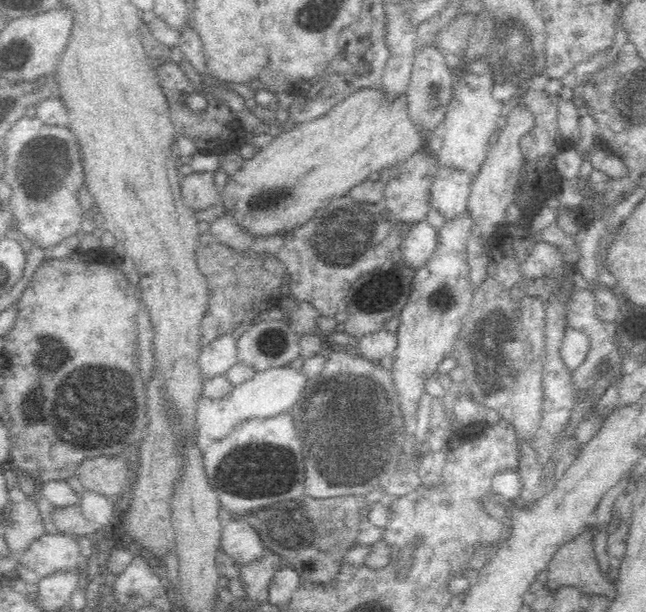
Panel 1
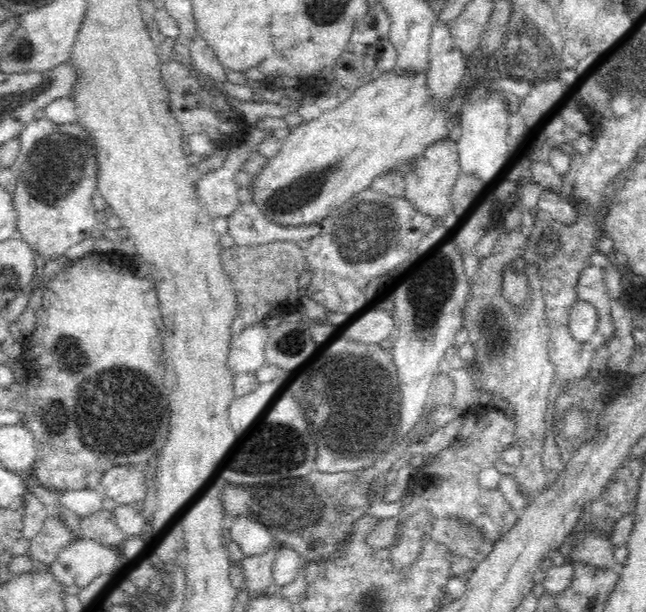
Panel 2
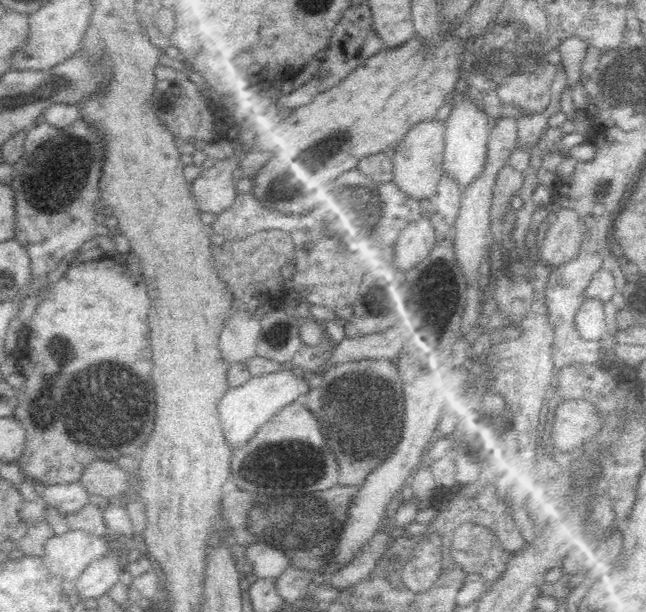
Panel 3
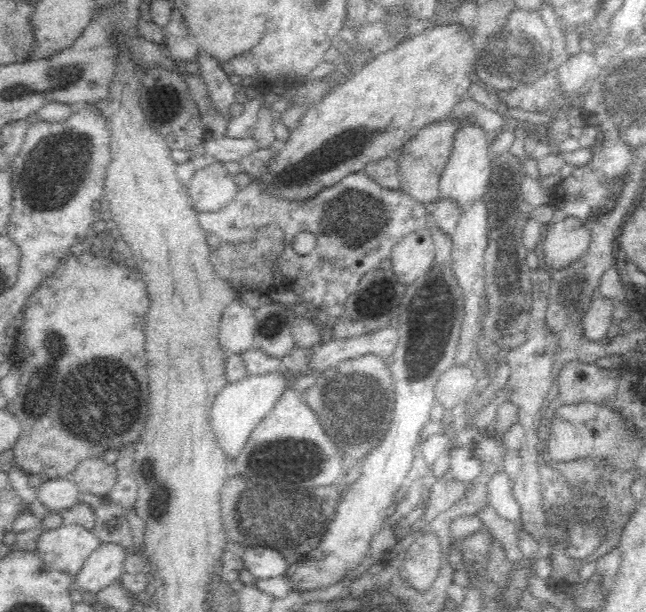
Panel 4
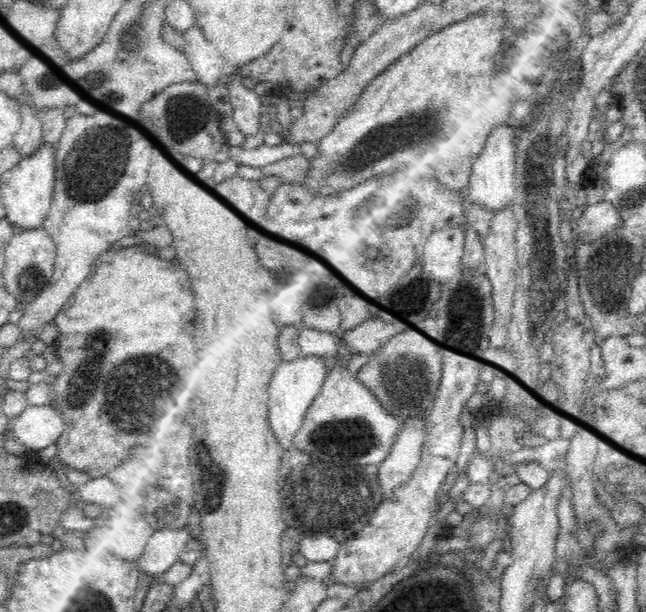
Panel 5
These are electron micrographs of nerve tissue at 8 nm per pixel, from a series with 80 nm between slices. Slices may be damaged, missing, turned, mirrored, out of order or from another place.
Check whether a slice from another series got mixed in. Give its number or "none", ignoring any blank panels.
none

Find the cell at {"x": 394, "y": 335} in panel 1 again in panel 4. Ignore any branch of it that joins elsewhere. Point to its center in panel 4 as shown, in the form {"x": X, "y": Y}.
{"x": 382, "y": 343}

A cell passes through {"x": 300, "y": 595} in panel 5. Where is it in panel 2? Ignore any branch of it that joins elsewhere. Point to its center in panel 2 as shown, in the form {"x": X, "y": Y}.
{"x": 257, "y": 570}

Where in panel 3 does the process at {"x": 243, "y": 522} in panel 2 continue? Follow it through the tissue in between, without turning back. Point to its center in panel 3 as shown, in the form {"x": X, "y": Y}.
{"x": 267, "y": 560}

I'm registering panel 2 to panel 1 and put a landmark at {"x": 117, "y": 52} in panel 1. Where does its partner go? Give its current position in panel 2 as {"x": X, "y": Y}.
{"x": 123, "y": 48}

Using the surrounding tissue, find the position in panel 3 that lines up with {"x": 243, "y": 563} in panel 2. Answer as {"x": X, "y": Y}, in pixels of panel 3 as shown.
{"x": 257, "y": 577}

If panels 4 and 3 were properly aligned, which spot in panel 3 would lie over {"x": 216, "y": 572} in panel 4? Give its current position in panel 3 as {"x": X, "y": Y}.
{"x": 220, "y": 577}

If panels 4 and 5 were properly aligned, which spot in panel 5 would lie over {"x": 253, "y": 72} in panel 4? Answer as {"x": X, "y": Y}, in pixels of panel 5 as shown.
{"x": 274, "y": 77}

